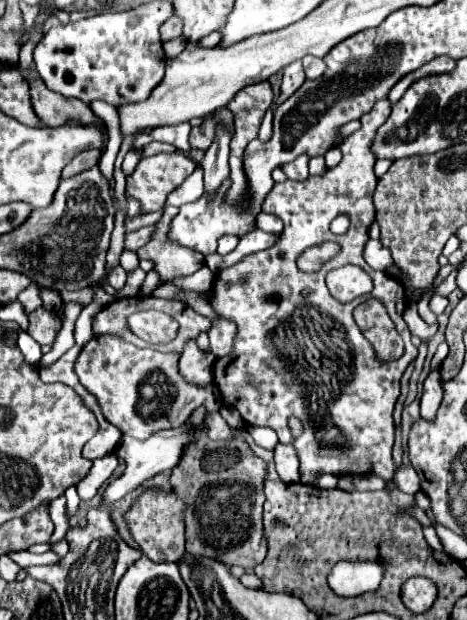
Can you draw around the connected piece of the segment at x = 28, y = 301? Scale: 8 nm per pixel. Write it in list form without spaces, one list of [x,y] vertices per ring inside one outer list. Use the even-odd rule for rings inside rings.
[[[32,283],[28,289],[24,289],[24,293],[20,293],[18,301],[24,305],[26,313],[32,313],[36,307],[42,307],[42,301],[40,301],[40,285]]]

